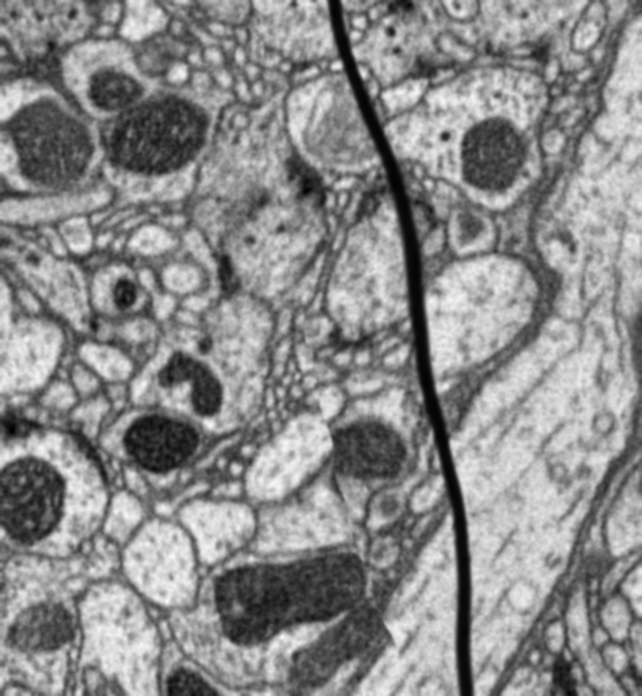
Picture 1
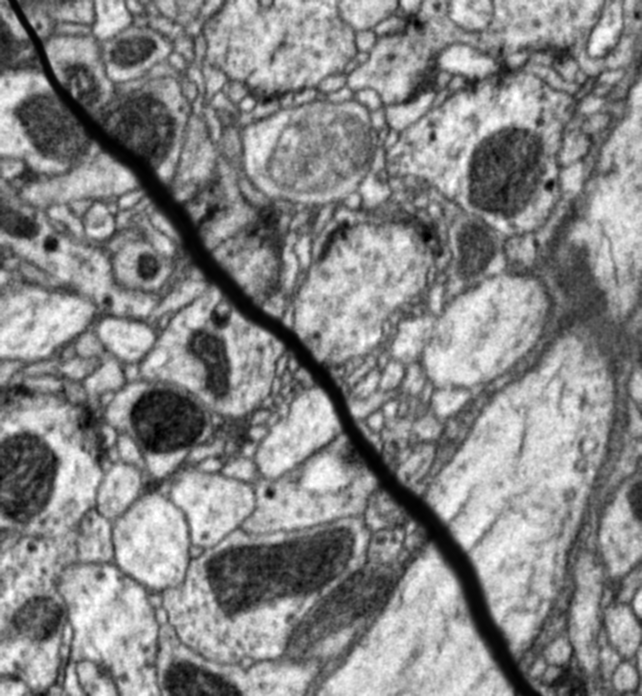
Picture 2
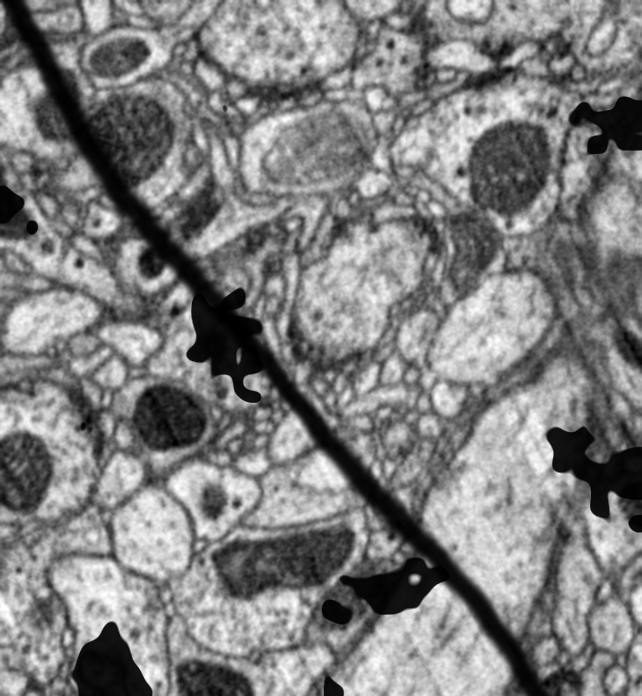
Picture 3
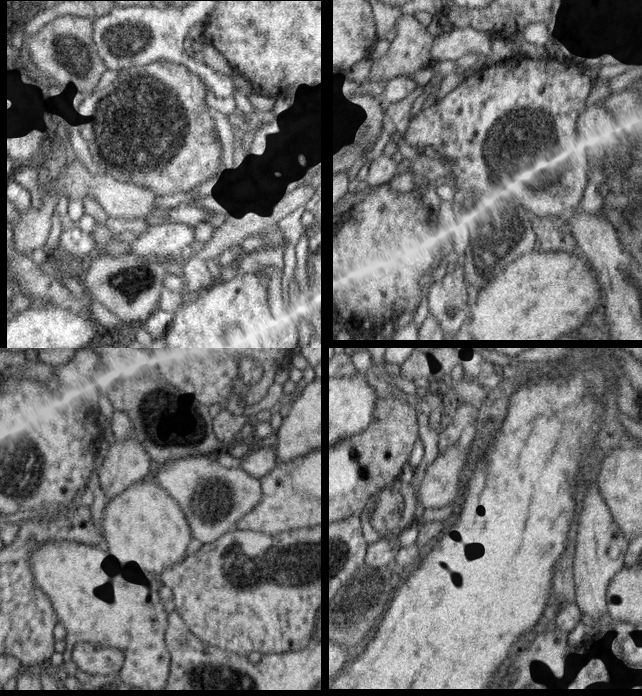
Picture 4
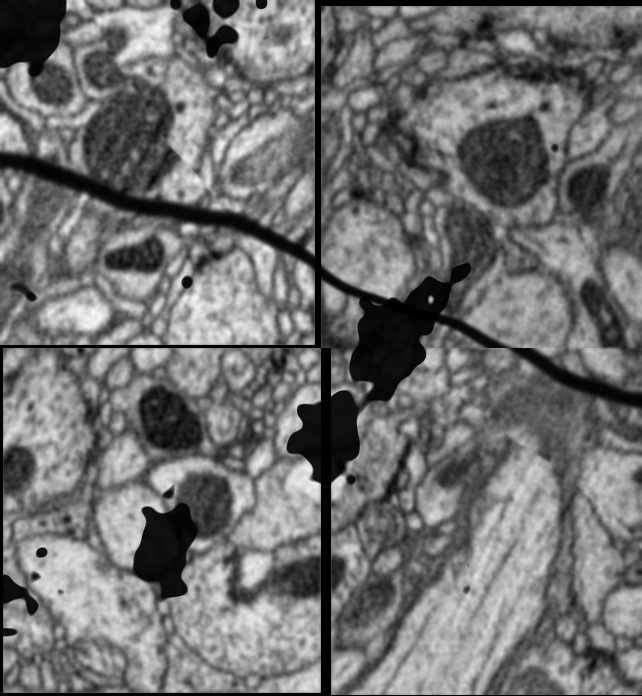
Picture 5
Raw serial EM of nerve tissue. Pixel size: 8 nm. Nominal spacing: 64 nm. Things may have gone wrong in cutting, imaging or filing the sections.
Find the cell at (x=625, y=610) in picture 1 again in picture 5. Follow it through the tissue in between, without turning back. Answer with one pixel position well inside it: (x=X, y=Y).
(x=626, y=609)

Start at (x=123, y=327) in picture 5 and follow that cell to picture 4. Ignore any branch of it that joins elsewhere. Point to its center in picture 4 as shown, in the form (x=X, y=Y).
(x=86, y=360)

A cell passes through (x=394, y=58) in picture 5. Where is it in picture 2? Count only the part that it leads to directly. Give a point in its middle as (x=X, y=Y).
(x=462, y=59)

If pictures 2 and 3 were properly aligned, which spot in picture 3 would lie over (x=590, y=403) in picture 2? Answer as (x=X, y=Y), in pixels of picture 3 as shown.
(x=587, y=405)

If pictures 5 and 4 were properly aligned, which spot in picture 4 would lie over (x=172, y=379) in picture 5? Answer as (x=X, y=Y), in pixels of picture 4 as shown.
(x=174, y=381)

